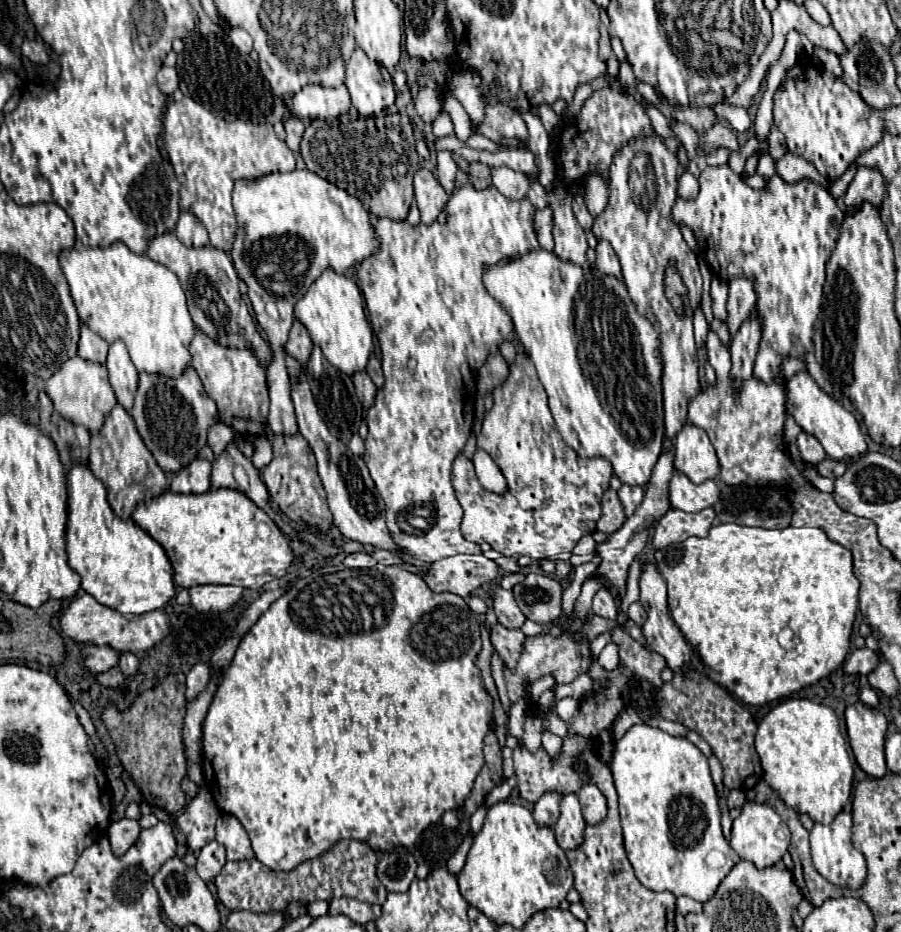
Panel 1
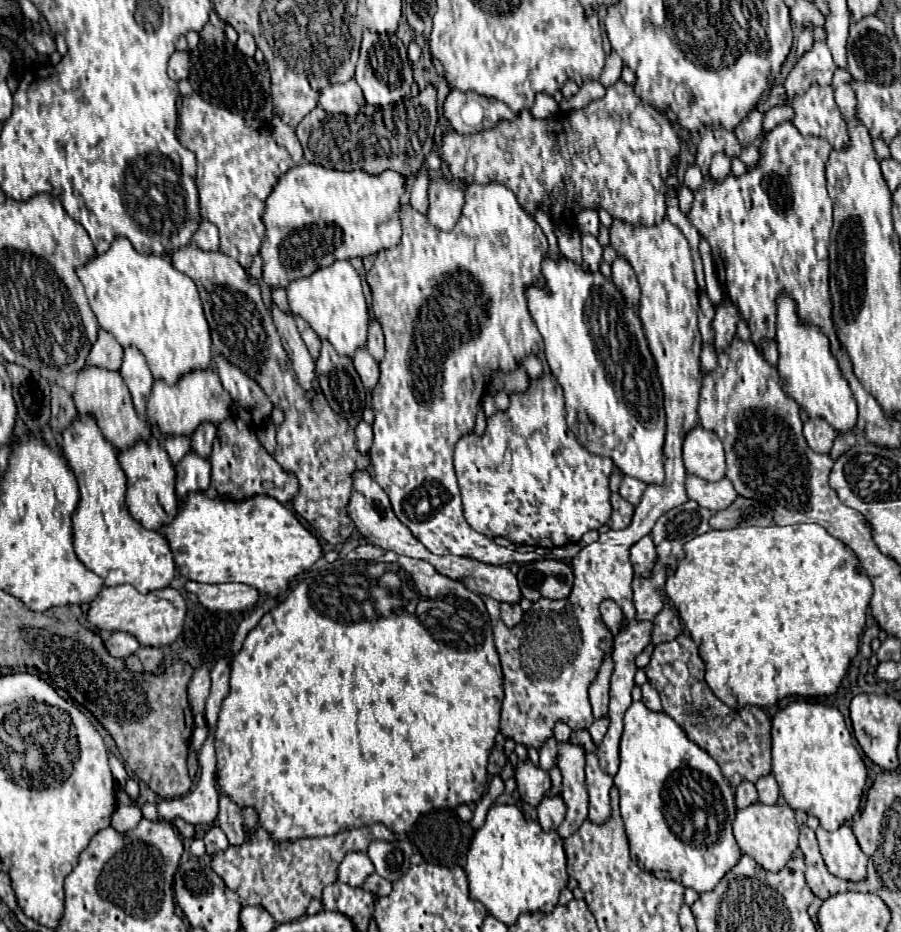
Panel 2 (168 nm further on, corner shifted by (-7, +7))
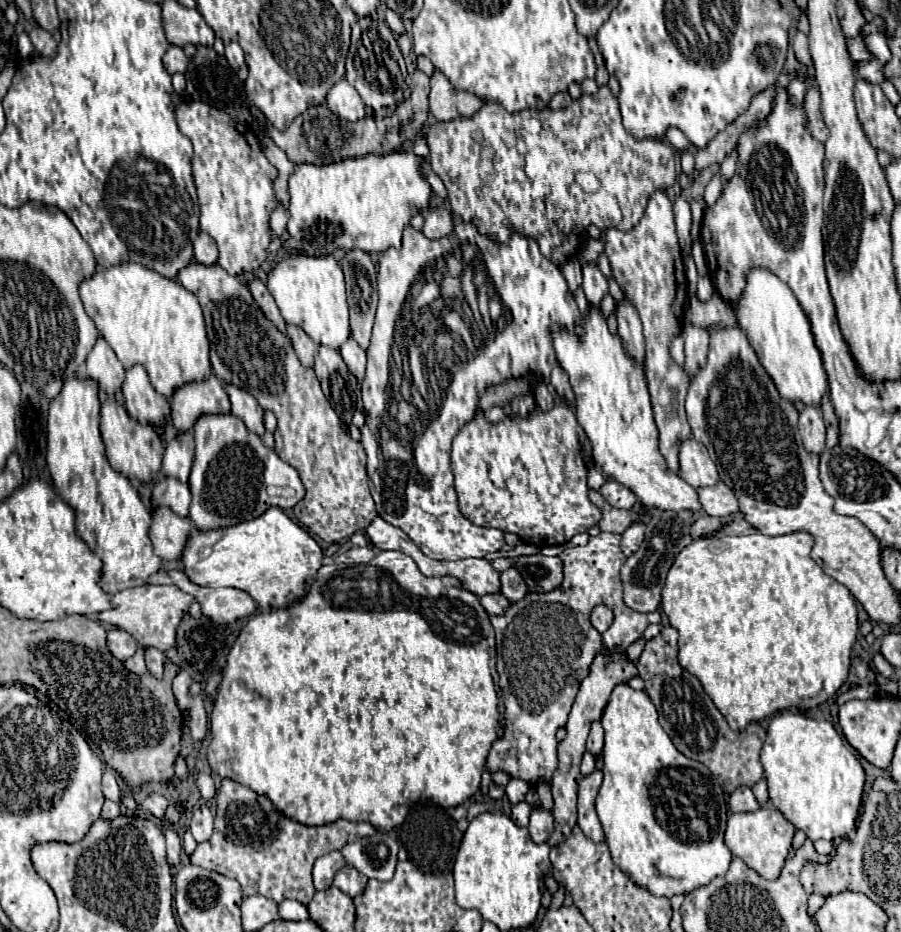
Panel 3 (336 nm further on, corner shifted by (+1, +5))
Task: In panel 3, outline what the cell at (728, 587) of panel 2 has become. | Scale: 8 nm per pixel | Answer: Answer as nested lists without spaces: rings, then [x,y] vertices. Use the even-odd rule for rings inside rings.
[[[800,530],[794,534],[782,534],[782,536],[764,536],[758,532],[746,534],[746,536],[722,536],[722,538],[706,536],[706,538],[692,540],[676,556],[676,560],[668,572],[666,584],[662,588],[662,610],[668,616],[670,624],[680,634],[678,660],[690,674],[694,674],[702,682],[706,694],[712,698],[712,702],[722,712],[722,716],[728,720],[728,724],[734,732],[744,730],[748,726],[748,722],[752,722],[752,720],[768,718],[774,712],[784,710],[788,706],[798,706],[802,710],[814,708],[814,706],[826,702],[848,678],[850,654],[852,654],[852,646],[854,646],[856,634],[858,634],[858,606],[856,606],[856,600],[850,594],[850,590],[844,584],[830,578],[828,574],[824,574],[822,568],[810,558],[812,546],[814,546],[814,538],[810,538],[810,534],[800,532]]]

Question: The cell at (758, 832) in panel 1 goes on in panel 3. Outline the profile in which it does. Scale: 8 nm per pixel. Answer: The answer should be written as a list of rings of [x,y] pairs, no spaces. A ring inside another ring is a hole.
[[[760,808],[756,812],[732,814],[728,818],[728,828],[726,828],[726,846],[734,856],[742,858],[762,878],[774,880],[780,876],[784,860],[790,853],[795,830],[792,822],[788,822],[784,814],[774,808]]]

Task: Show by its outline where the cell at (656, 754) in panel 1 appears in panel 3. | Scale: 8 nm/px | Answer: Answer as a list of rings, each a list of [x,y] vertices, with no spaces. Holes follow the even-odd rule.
[[[618,684],[602,714],[602,726],[606,732],[602,752],[604,784],[596,798],[596,812],[602,822],[612,860],[630,874],[636,884],[666,898],[672,898],[674,894],[688,894],[716,876],[726,874],[732,862],[732,852],[724,844],[728,814],[724,794],[706,766],[676,750],[656,720],[656,710],[650,698],[644,692],[632,690],[628,684]]]

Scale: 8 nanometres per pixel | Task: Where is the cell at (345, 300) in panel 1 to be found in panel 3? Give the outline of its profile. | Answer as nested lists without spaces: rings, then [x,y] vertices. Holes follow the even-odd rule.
[[[286,256],[270,274],[268,290],[274,296],[284,320],[296,324],[322,346],[338,350],[350,338],[346,284],[340,264],[332,256]]]

